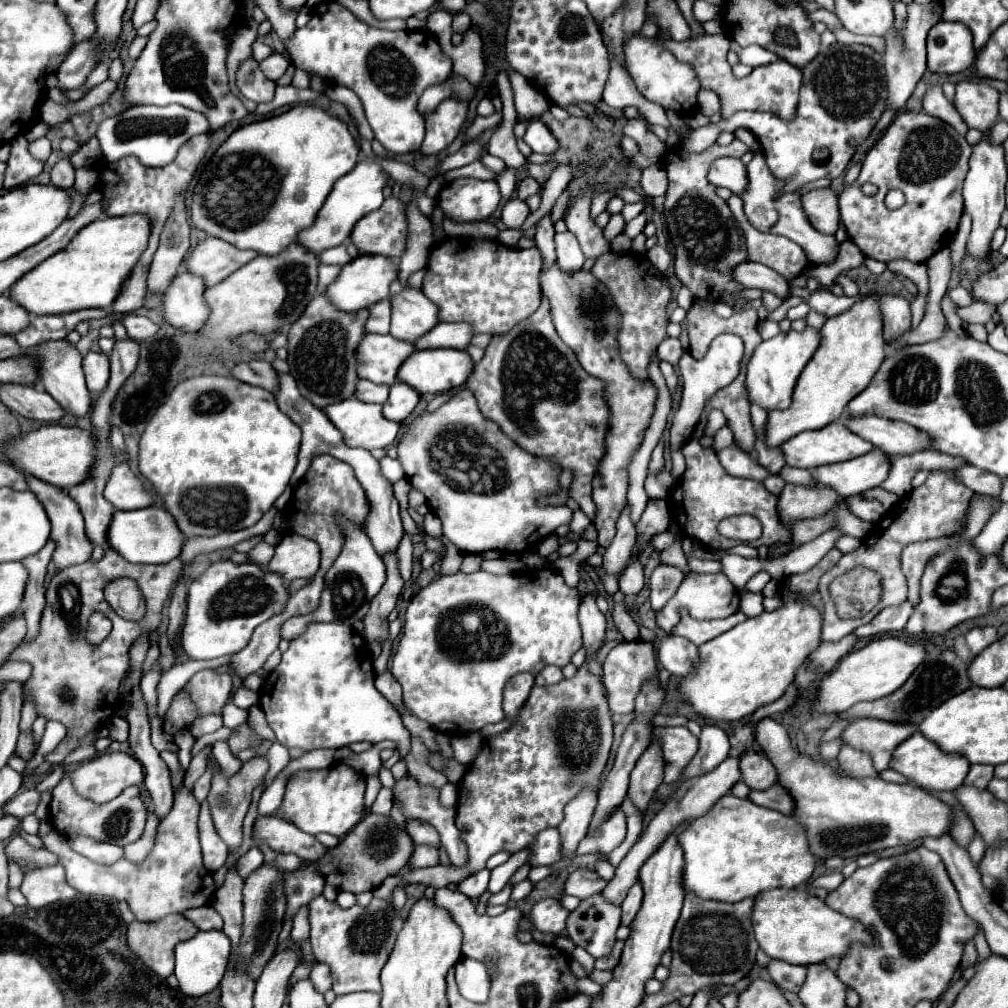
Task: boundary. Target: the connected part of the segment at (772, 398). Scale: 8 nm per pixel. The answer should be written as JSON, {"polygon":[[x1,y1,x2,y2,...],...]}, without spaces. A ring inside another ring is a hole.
{"polygon":[[805,327,801,333,799,331,789,331,789,333,779,333,777,337,763,341,751,361,747,363,747,395,749,401,759,403,763,409,787,409,791,405,791,393,795,387,795,381,807,361,813,357,821,343,821,335,813,327]]}

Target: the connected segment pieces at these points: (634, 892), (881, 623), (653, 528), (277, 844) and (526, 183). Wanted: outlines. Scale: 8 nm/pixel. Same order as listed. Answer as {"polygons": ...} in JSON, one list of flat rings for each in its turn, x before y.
{"polygons":[[[637,881,637,885,633,885,621,905,623,909,623,915,621,915,621,925,631,925,631,921,635,919,639,907,641,907,641,901,643,901,643,887,641,883]],[[909,601,895,605,895,607,885,607,871,623,855,629,857,637,873,637,879,633,889,633,889,631,901,631,907,623,907,619,913,613,913,605]],[[649,499,647,509,643,511,641,519,637,523,637,531,641,535,645,535,639,551,645,549,651,535,655,535,659,531,667,531,667,529,669,529,669,503,665,499]],[[259,817,255,819,257,837,265,839,271,849,281,853,295,853,305,861,317,861,325,847,309,833,297,829,297,825,287,823,279,817]],[[527,177,527,179,523,179,521,183,519,183,519,187,517,187,517,197,519,199,527,199,529,195,535,195,535,193,539,193,539,183,533,179,533,177]]]}

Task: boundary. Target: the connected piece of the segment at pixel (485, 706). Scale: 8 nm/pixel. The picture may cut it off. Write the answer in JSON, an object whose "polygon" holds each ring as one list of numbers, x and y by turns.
{"polygon":[[523,569,519,573,509,573,509,575,493,575,493,573,487,573,487,571,475,571,475,573,461,573,459,571,455,575,445,575,439,581,429,583,425,589,421,589,411,599,411,603,407,607,403,637,399,641,397,653,393,657,393,667,391,667,393,677,403,687,405,705,411,709,413,715,427,721,437,731,467,731,467,733,471,733,471,731,481,731,489,723,503,721,505,713,501,709,501,693,503,693,503,687,505,687,509,677,517,675,521,671,537,675,547,665,565,667,571,661,573,653,581,649,583,639,581,639,581,627,579,627,579,619,577,619,579,603,581,603,581,593,577,589,569,587,565,583,565,579,561,577,561,573,553,573,549,569]]}

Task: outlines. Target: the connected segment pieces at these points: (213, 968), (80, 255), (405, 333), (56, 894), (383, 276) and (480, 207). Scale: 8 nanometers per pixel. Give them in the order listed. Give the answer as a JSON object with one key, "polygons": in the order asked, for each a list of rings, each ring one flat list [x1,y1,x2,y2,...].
{"polygons":[[[199,931,195,937,177,943,175,947,175,977,179,989,189,997,201,997,217,989,219,981,225,975,231,943,223,931]],[[101,217,85,225,69,245,25,273,9,291,9,299,33,315,61,315,79,309,109,309,149,239,149,217]],[[401,279,403,291,399,295,391,295,391,335,401,341,413,341,425,335,429,329,437,325,437,305,425,299,419,289,409,287,405,279]],[[47,865,29,867,25,871,21,893,27,897,29,907,45,907,55,901,73,899,77,891,65,881,65,871,61,865]],[[359,255,353,261,349,261,347,265,343,265,337,279,325,289,325,295,327,295,329,303,333,307,337,307,339,311,353,313,353,311,367,309,367,307,375,305,377,301,387,299,389,297,389,285,395,279,397,279,397,269,395,269,391,259,381,257,381,255]],[[453,179,439,193,443,213,453,221,489,219,501,201,495,181,481,179]]]}

